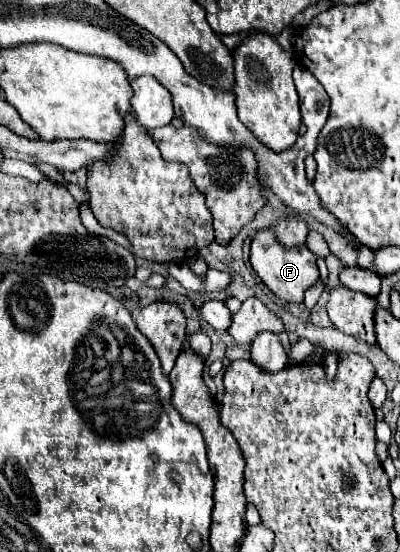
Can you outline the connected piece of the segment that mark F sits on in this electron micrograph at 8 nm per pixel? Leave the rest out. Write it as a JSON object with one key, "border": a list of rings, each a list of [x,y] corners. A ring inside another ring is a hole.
{"border":[[[271,228],[257,230],[251,242],[251,266],[263,280],[263,284],[285,302],[303,302],[303,292],[319,280],[319,270],[315,264],[315,254],[307,250],[307,246],[287,248],[279,240],[275,240],[275,232]]]}

